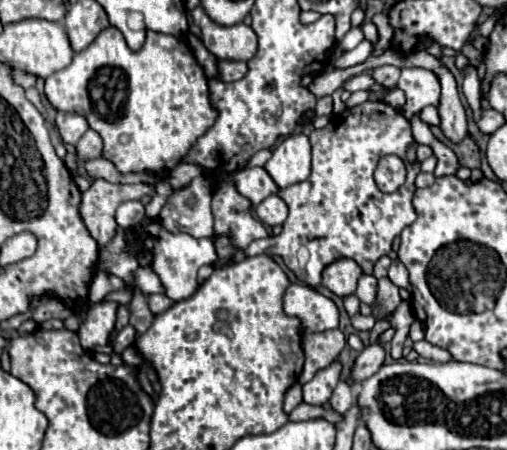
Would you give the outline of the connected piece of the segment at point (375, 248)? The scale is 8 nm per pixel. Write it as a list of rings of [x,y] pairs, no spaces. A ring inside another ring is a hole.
[[[364,101],[352,109],[346,109],[340,119],[332,119],[324,129],[312,131],[310,133],[310,143],[312,143],[312,173],[306,181],[298,185],[290,185],[290,189],[278,189],[278,197],[284,199],[284,203],[290,209],[288,219],[284,221],[282,233],[276,237],[268,237],[254,241],[248,245],[244,251],[236,253],[236,261],[240,261],[244,255],[258,255],[266,253],[270,257],[278,255],[282,257],[284,265],[298,277],[298,281],[318,287],[322,283],[322,271],[332,265],[338,259],[354,259],[366,275],[372,275],[374,263],[392,251],[392,241],[402,233],[404,227],[414,223],[414,207],[412,207],[412,197],[414,197],[414,179],[420,173],[420,163],[414,161],[410,163],[406,157],[406,151],[414,141],[412,129],[408,119],[402,115],[402,111],[390,107],[384,101]],[[384,155],[398,155],[408,171],[406,183],[394,191],[394,193],[382,193],[374,181],[374,169],[378,161]]]

